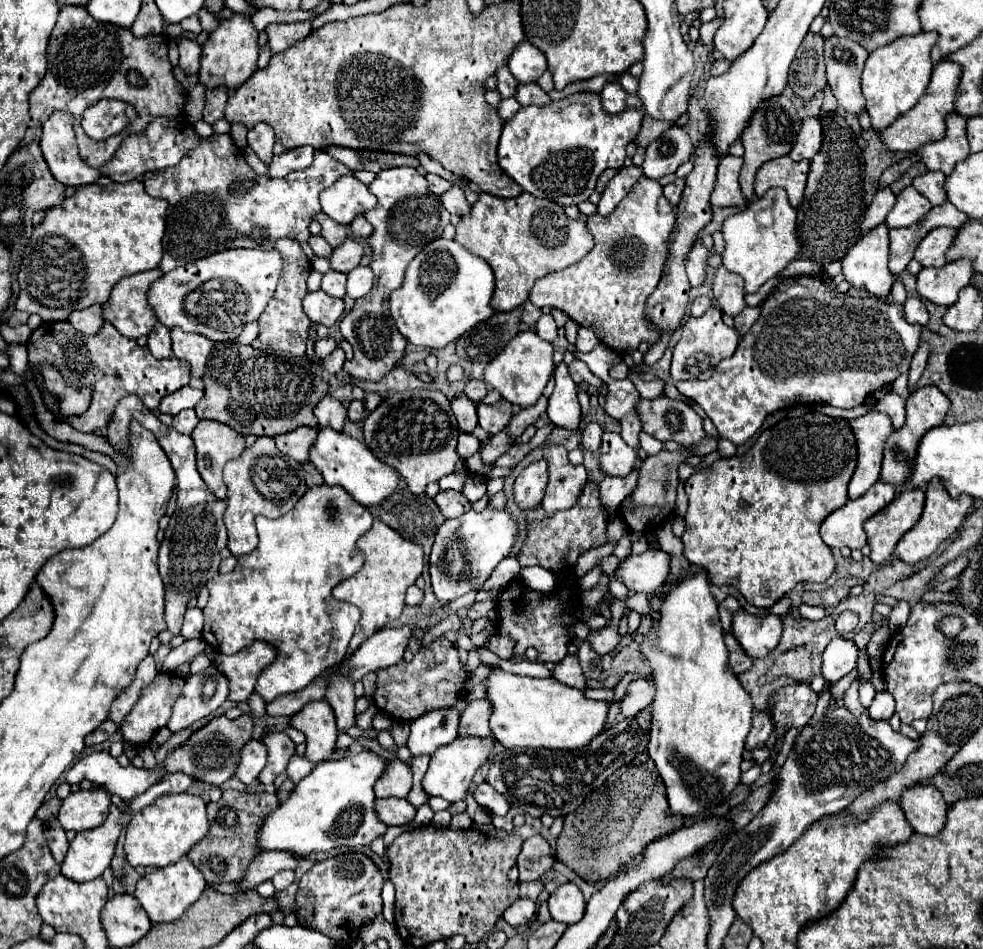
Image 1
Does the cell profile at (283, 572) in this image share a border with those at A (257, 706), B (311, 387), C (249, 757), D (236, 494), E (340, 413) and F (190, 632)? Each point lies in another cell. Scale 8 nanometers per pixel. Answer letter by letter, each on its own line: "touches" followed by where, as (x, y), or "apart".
A: touches (260, 696)
B: apart
C: apart
D: touches (269, 518)
E: apart
F: touches (203, 623)

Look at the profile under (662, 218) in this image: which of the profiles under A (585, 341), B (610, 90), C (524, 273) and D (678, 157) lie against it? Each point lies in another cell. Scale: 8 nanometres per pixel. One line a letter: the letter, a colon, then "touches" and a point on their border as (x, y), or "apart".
A: touches (592, 331)
B: apart
C: touches (558, 270)
D: touches (650, 177)

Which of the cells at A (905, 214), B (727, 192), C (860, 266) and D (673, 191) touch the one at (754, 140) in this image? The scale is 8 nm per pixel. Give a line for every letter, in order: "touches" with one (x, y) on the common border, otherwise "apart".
A: apart
B: touches (738, 182)
C: apart
D: apart

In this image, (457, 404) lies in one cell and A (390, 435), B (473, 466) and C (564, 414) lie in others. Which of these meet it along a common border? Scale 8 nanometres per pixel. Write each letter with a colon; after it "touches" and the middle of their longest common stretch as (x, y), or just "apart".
A: touches (454, 417)
B: apart
C: apart

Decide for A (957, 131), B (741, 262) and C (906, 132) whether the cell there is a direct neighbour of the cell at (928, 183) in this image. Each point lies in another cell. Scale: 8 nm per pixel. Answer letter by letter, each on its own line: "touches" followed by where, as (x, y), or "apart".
A: touches (937, 170)
B: apart
C: apart

